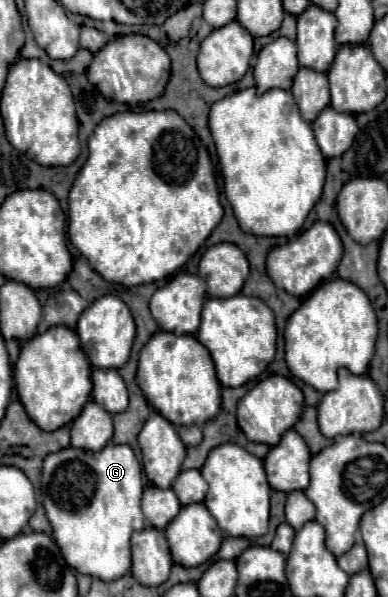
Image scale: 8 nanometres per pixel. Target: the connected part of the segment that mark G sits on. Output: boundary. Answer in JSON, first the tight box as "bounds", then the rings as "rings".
{"bounds":[41,445,145,581],"rings":[[[107,445],[97,453],[67,447],[63,451],[47,455],[43,463],[41,489],[43,489],[45,515],[53,527],[53,539],[59,545],[65,561],[73,569],[97,577],[101,581],[115,581],[125,573],[129,573],[131,569],[129,539],[135,531],[141,531],[145,527],[145,519],[139,505],[143,493],[141,465],[127,445]]]}

